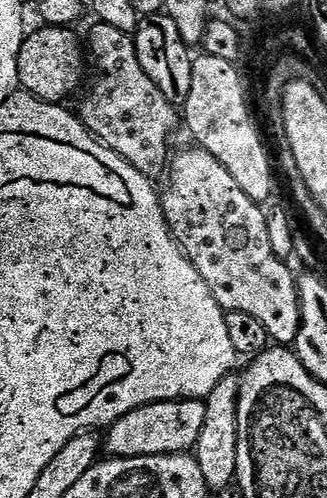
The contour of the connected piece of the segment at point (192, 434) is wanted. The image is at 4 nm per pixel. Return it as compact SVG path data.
M168 399L162 403L148 403L117 419L108 428L103 447L110 456L119 459L144 455L180 455L196 448L199 433L203 433L205 404L200 399Z

